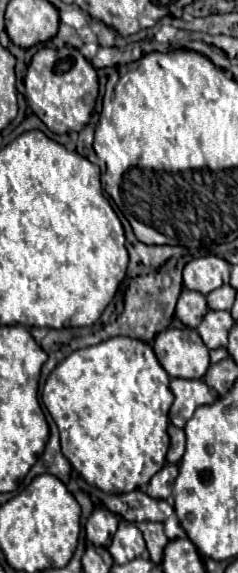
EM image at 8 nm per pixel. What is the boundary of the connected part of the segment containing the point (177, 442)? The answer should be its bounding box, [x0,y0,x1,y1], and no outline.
[168,427,186,463]

